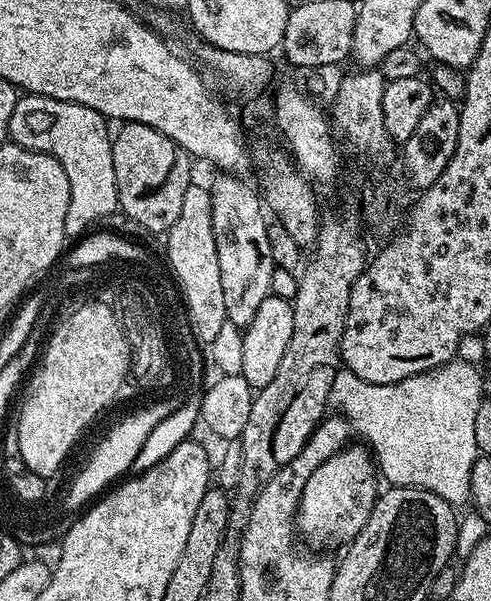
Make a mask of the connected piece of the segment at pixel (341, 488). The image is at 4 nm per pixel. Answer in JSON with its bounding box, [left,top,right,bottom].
[295,444,381,550]

